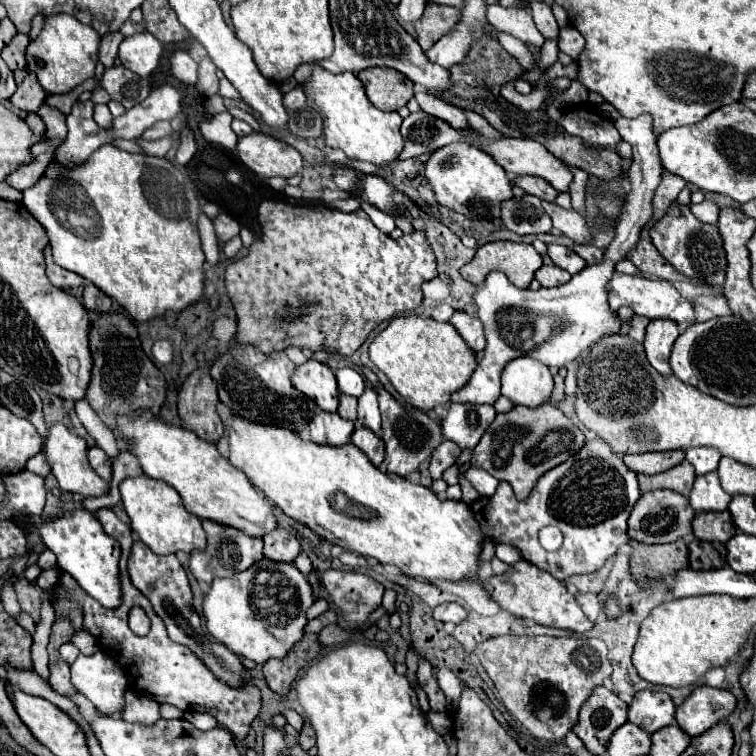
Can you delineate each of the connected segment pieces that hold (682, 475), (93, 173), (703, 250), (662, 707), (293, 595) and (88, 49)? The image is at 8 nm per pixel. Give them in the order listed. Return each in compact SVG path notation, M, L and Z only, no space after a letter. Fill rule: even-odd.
M683 460L681 464L677 464L675 468L669 468L665 472L659 474L637 474L639 478L639 486L641 492L649 492L649 490L657 490L657 488L669 488L675 490L683 496L689 496L693 482L695 482L695 470L691 468L691 464L687 460Z
M107 144L79 168L65 170L49 164L41 180L23 192L23 204L45 228L53 248L53 260L65 270L93 282L135 320L143 322L167 312L181 312L201 300L205 256L197 230L199 196L183 170L165 158L129 154Z
M673 202L667 210L667 214L655 222L651 228L651 240L655 248L661 252L661 256L671 262L679 272L683 272L689 278L697 278L707 284L723 284L725 282L725 250L723 240L719 234L717 224L705 224L693 216L689 206L679 206Z
M641 690L629 704L627 718L647 734L653 734L655 730L675 722L675 704L665 692Z
M267 558L255 562L247 572L231 578L215 578L205 600L203 612L207 630L231 652L265 664L271 658L283 658L305 634L307 608L313 604L313 592L307 578L293 564L275 564Z
M71 14L49 16L37 40L27 46L27 66L37 74L37 80L47 94L67 94L95 76L99 40L101 36L91 26L81 24Z

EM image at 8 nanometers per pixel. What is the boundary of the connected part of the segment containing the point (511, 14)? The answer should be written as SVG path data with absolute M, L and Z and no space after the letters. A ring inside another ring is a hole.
M491 4L491 6L487 6L487 22L493 24L497 30L507 32L537 48L541 48L545 42L545 38L539 36L539 30L535 28L533 18L527 10L503 8L499 4Z

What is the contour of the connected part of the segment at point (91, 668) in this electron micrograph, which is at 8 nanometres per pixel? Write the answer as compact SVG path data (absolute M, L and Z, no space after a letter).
M95 652L91 656L79 654L77 660L71 664L71 682L77 688L79 694L83 694L87 700L93 702L93 706L103 712L105 716L113 716L113 714L121 714L125 708L125 692L129 688L127 676L123 672L123 668L119 668L119 664L107 656L105 652Z

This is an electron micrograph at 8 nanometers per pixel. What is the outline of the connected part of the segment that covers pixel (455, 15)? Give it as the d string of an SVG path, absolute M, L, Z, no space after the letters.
M427 2L423 16L413 24L415 32L417 32L417 42L421 44L421 48L427 50L441 36L449 34L455 28L455 24L459 22L459 18L461 18L461 14L459 14L457 8Z

